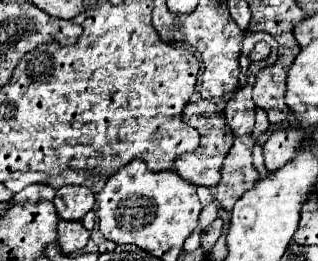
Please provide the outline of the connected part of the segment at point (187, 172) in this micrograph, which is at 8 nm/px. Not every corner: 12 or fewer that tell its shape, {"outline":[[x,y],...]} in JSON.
{"outline":[[222,112],[182,120],[198,130],[200,146],[174,170],[196,186],[220,182],[234,134]]}

